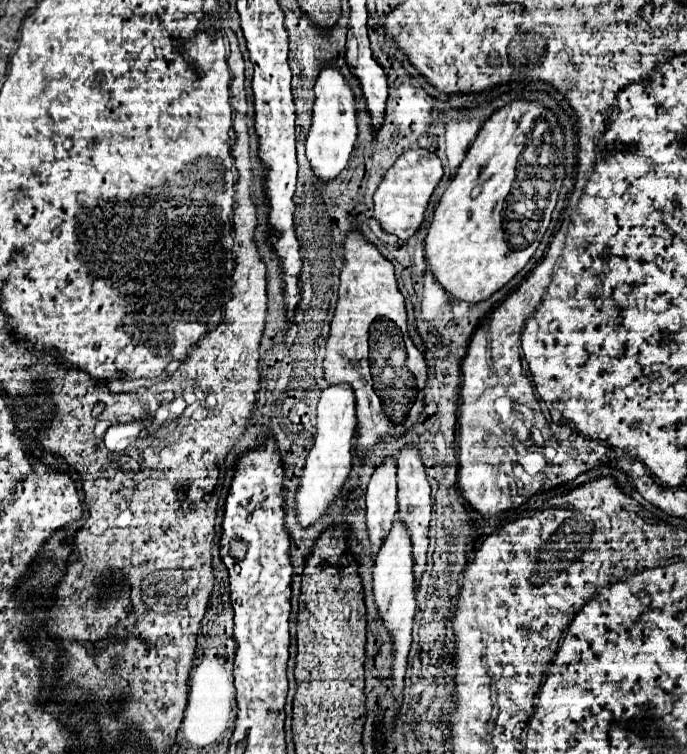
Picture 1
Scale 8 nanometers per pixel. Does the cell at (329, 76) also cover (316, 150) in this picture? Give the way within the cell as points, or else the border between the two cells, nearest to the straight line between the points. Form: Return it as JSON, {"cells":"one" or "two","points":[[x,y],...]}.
{"cells":"one","points":[[322,113]]}

